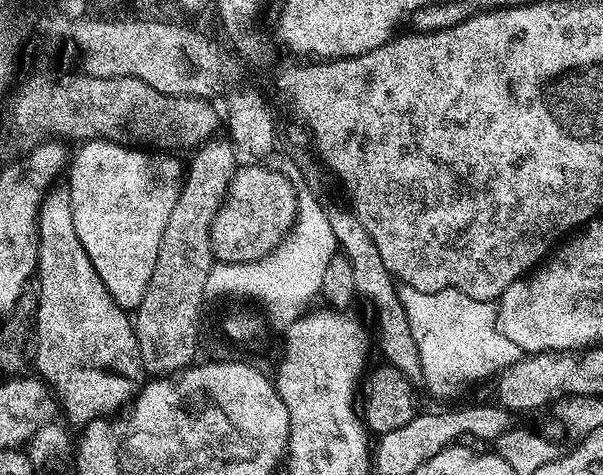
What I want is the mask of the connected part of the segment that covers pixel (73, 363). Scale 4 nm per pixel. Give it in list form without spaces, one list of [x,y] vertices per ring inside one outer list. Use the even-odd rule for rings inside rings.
[[[54,187],[46,196],[37,219],[37,233],[39,250],[35,273],[37,298],[35,368],[37,364],[38,372],[36,375],[48,385],[52,395],[53,392],[57,395],[57,400],[65,411],[64,419],[70,425],[84,426],[93,420],[109,418],[112,412],[119,411],[121,407],[124,409],[141,391],[143,369],[139,342],[133,333],[130,313],[120,308],[115,298],[111,298],[107,286],[103,286],[99,274],[95,274],[91,258],[87,258],[87,250],[83,250],[83,242],[79,242],[79,234],[75,234],[75,218],[71,218],[69,193],[64,187]]]

